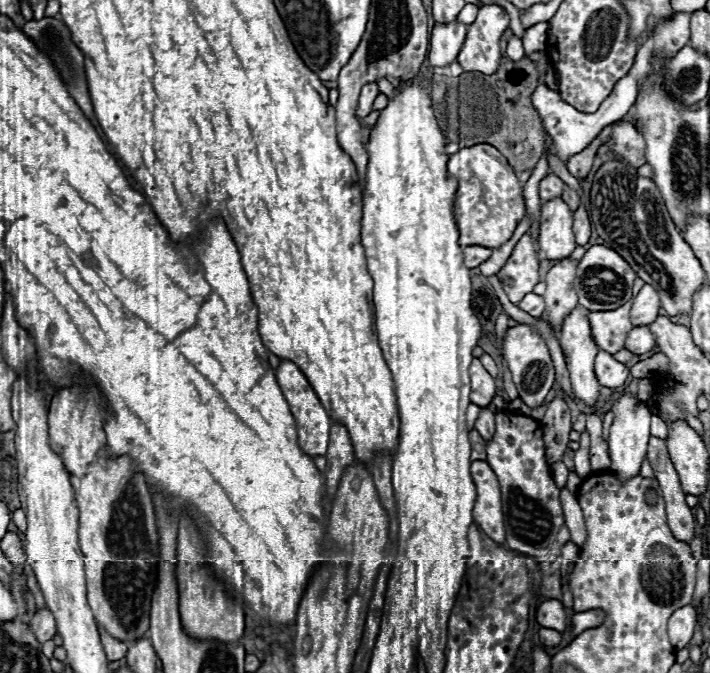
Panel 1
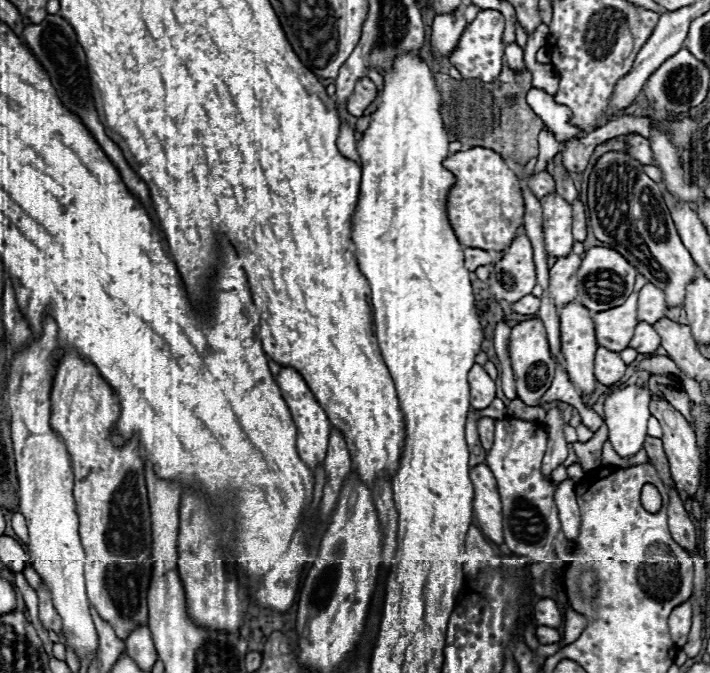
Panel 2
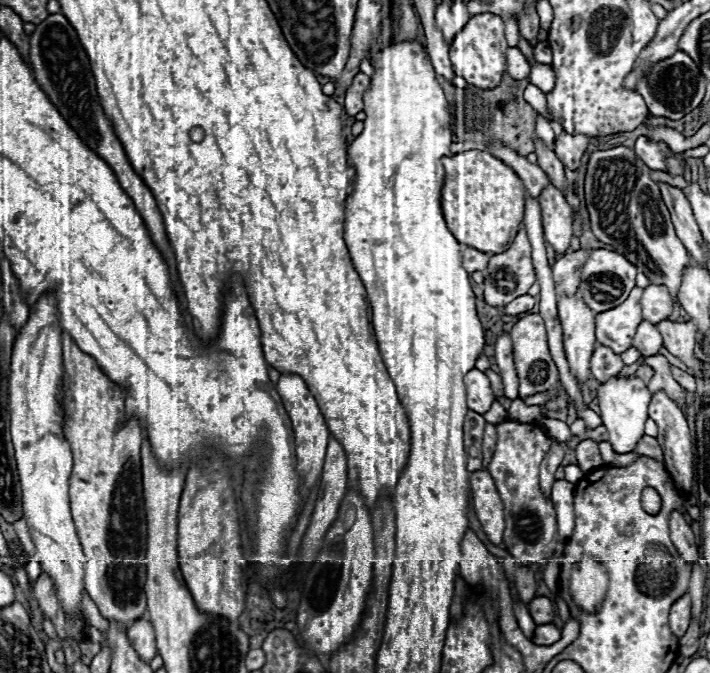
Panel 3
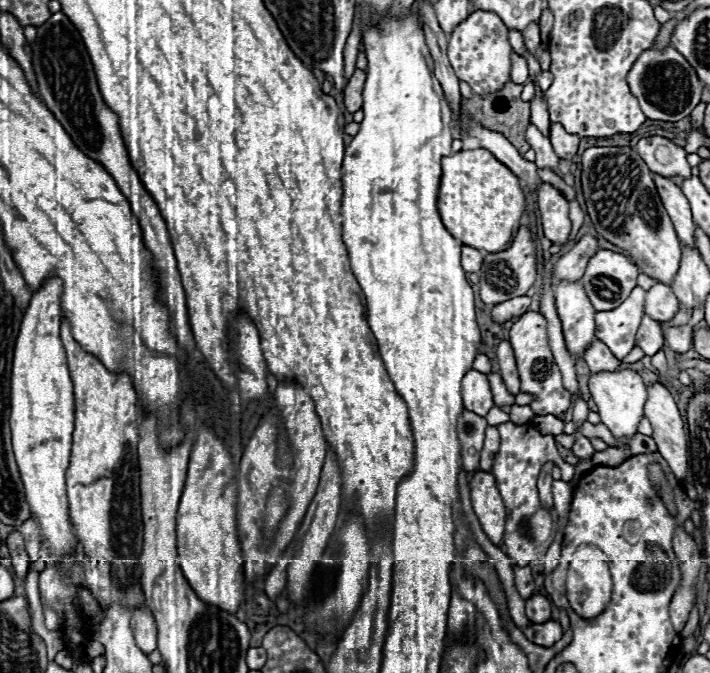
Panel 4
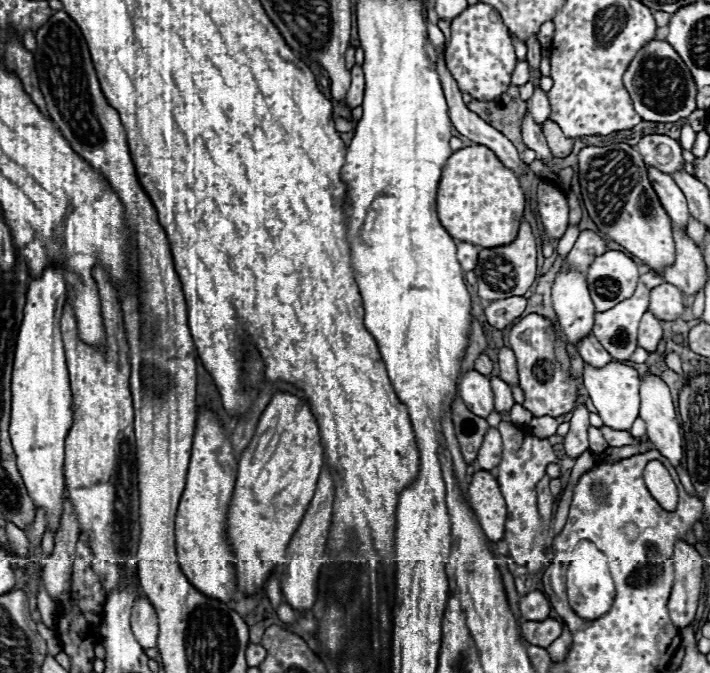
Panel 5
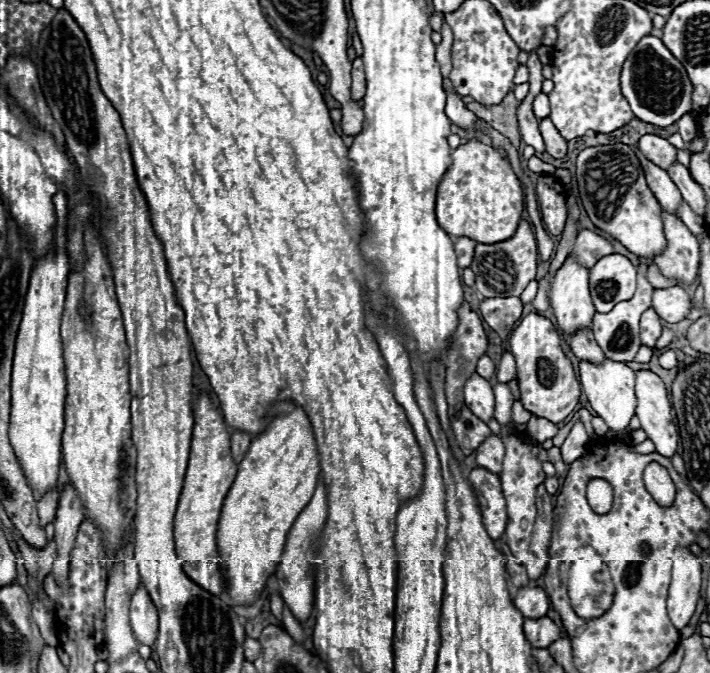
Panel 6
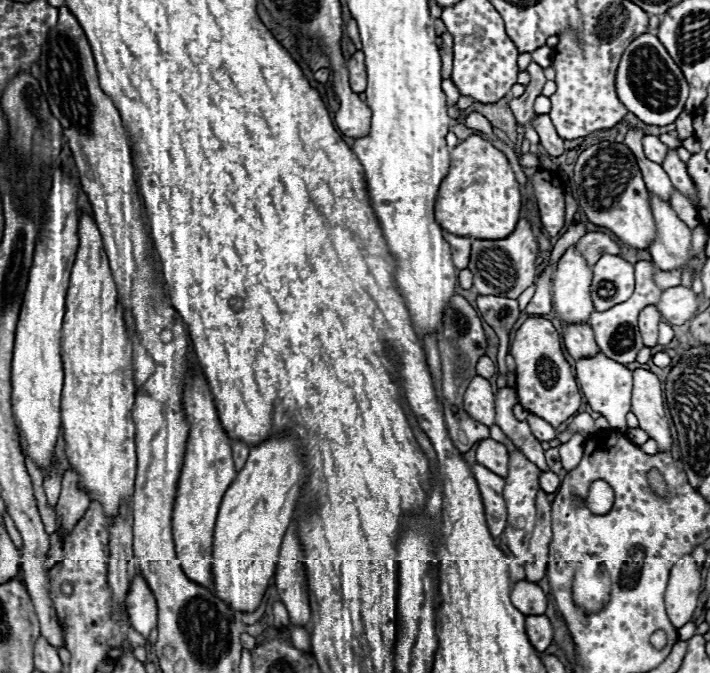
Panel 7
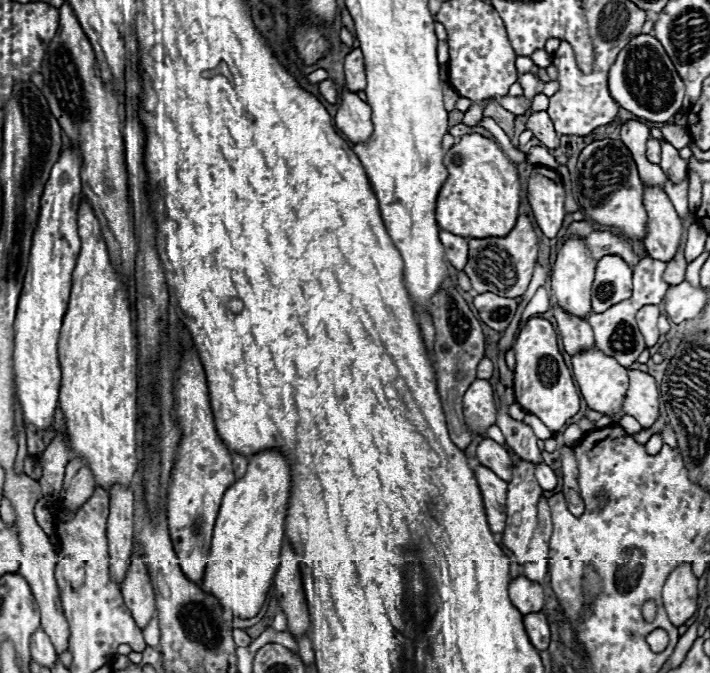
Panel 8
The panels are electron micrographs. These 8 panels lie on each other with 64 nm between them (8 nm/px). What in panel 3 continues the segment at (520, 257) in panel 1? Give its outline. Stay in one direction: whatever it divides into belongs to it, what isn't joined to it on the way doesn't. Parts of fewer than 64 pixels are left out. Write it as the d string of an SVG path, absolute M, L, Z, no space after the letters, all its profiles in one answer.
M520 230L506 252L494 254L488 260L488 268L484 270L484 300L490 306L504 306L508 304L508 300L528 294L528 288L534 282L536 282L536 276L534 276L534 266L530 258L530 242L528 242L526 232Z

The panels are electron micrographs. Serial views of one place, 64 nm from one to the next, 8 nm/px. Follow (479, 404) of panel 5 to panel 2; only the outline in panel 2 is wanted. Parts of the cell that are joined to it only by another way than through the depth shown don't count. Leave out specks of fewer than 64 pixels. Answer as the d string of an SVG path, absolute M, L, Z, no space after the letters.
M474 364L468 374L470 384L470 406L476 410L484 410L490 406L490 402L496 398L496 384L494 380L484 372L482 366Z

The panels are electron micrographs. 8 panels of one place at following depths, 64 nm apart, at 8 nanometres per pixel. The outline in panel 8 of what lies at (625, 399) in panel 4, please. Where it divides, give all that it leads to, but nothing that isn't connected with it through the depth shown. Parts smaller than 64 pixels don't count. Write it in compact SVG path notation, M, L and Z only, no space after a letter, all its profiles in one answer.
M596 346L584 350L584 352L576 352L576 356L572 356L572 372L574 378L578 382L580 394L586 400L588 408L596 408L598 412L604 414L614 414L620 410L624 394L628 390L628 370L622 368L620 364L616 364L616 360L612 360L610 356L604 356L604 352L600 352Z

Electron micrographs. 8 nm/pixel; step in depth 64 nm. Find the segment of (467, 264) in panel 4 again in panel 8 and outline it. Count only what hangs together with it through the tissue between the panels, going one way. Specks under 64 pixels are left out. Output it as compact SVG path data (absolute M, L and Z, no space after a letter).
M440 230L440 242L444 246L444 252L446 252L446 260L456 268L456 270L462 270L466 266L466 260L468 260L468 238L464 236L456 236L456 234L450 234L446 230Z

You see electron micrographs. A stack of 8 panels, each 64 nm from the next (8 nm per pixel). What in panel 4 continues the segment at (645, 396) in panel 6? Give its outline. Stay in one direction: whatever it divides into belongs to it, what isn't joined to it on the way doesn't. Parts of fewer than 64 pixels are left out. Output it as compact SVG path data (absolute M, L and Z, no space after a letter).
M652 382L646 386L646 404L644 404L644 418L650 420L652 424L652 438L656 440L658 452L664 456L672 472L676 474L678 480L685 480L690 471L690 441L680 410L666 386L660 382Z

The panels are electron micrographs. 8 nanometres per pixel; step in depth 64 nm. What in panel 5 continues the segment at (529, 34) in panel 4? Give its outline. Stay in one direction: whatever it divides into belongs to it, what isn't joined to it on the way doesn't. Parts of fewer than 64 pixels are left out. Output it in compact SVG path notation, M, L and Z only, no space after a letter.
M532 36L530 40L528 40L528 64L530 64L530 68L532 70L538 70L540 68L540 44L538 44L538 40L536 40L536 36Z

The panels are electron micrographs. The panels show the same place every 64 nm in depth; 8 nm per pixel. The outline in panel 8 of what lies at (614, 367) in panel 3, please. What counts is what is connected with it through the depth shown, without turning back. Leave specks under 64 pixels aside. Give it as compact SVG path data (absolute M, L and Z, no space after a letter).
M558 304L554 306L554 318L556 318L558 330L560 330L564 350L568 354L576 354L580 350L594 346L594 334L592 334L592 328L586 318L572 316L572 314L564 312Z

